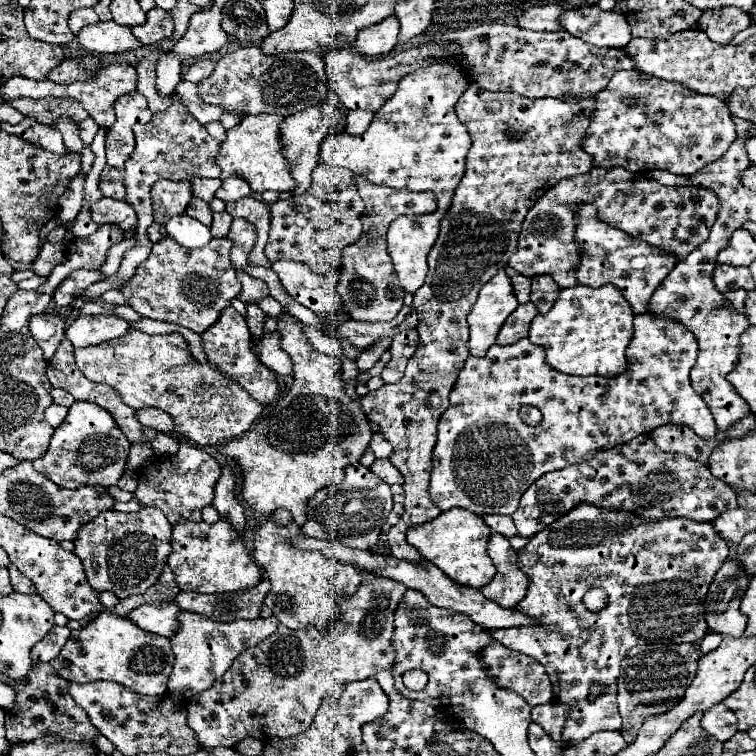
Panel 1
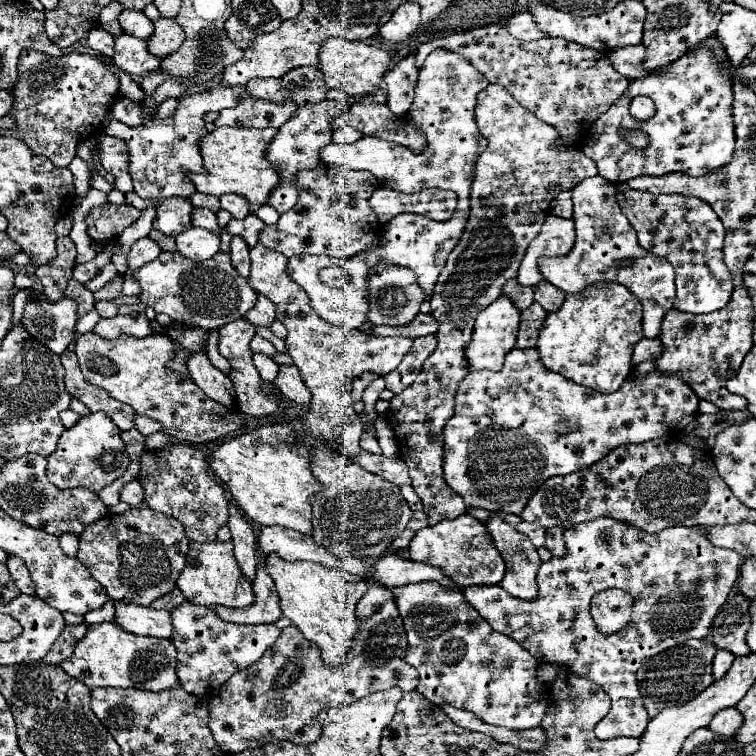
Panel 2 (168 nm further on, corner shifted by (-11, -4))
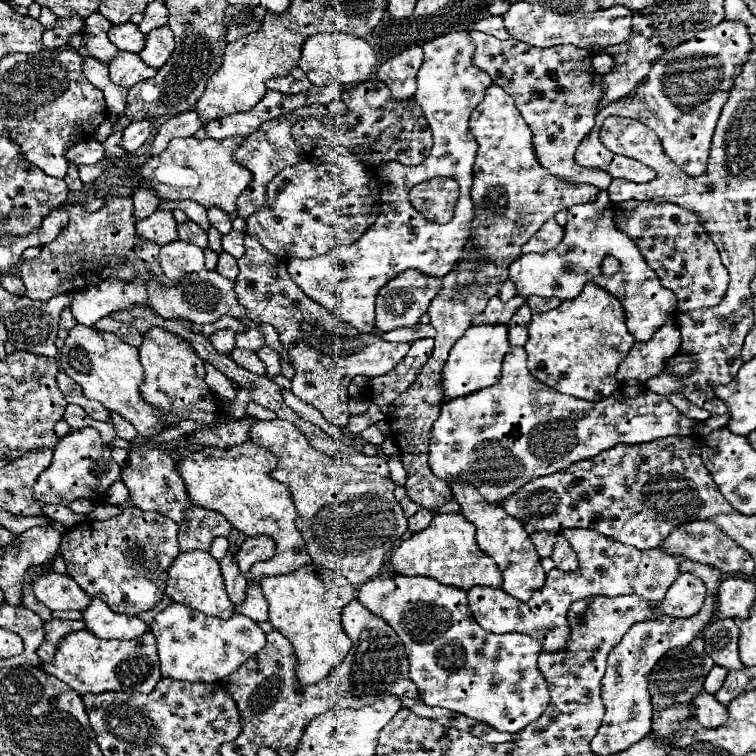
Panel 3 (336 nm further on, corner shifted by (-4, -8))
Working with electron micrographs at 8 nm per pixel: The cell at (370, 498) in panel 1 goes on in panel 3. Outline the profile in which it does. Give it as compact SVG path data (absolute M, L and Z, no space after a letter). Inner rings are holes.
M278 418L270 420L270 422L258 420L252 426L250 438L252 438L252 442L260 444L262 448L270 450L272 454L276 454L280 458L280 464L272 472L272 478L284 482L292 492L294 506L298 510L296 528L302 532L302 538L306 542L312 562L332 568L336 572L342 572L354 586L368 582L372 576L378 576L394 542L408 530L406 516L404 516L398 500L394 498L396 484L390 478L382 478L378 474L364 474L344 460L336 462L332 456L314 450L308 444L306 436L296 426L292 426L290 422L278 420Z

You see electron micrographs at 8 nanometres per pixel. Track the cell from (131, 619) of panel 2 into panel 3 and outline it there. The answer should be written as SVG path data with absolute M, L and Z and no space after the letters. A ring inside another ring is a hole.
M94 598L92 604L82 612L84 624L98 638L118 638L132 640L150 630L150 624L130 614L116 614L102 600Z

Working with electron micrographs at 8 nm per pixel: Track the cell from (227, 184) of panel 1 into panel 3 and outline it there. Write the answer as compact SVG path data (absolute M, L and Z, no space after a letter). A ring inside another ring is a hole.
M210 208L208 210L208 220L214 228L218 228L220 234L228 234L232 230L232 218L222 208Z

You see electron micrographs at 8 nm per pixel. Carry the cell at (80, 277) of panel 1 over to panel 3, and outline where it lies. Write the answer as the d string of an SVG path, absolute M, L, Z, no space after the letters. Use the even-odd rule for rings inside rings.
M66 308L66 310L62 312L62 318L60 318L60 330L58 330L58 336L60 336L60 338L66 338L68 332L70 332L76 324L78 324L78 322L76 322L76 318L72 316L72 310Z

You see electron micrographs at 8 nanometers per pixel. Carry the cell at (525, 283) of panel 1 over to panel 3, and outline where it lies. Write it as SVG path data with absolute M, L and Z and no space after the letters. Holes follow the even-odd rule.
M500 296L490 298L486 310L478 316L474 316L474 324L486 324L486 322L498 322L498 324L508 324L514 312L524 304L526 300L522 296L516 296L508 302L502 302Z

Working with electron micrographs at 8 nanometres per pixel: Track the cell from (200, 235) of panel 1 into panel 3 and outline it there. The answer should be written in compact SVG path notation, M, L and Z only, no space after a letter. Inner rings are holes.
M176 240L160 248L160 264L164 274L176 282L184 274L200 272L204 268L204 250L192 242Z

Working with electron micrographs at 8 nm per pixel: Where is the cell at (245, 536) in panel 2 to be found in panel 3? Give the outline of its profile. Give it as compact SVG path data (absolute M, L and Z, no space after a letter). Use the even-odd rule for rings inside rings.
M226 552L226 556L220 560L220 568L222 568L222 576L226 582L226 590L228 596L234 604L240 604L246 598L246 576L240 574L240 568L234 560L232 552Z

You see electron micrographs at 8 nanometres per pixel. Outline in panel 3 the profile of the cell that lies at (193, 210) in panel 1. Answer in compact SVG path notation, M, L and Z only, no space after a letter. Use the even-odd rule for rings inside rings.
M186 220L182 224L178 224L178 236L180 240L186 240L186 242L192 242L200 248L206 248L208 246L208 236L206 232L192 220Z

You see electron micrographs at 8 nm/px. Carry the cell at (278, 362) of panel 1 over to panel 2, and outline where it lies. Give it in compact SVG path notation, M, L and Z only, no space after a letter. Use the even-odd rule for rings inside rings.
M281 366L279 368L275 386L279 388L279 392L287 400L291 400L295 404L301 404L301 406L309 406L311 404L311 392L303 384L303 380L299 376L299 370L295 370L293 366Z

